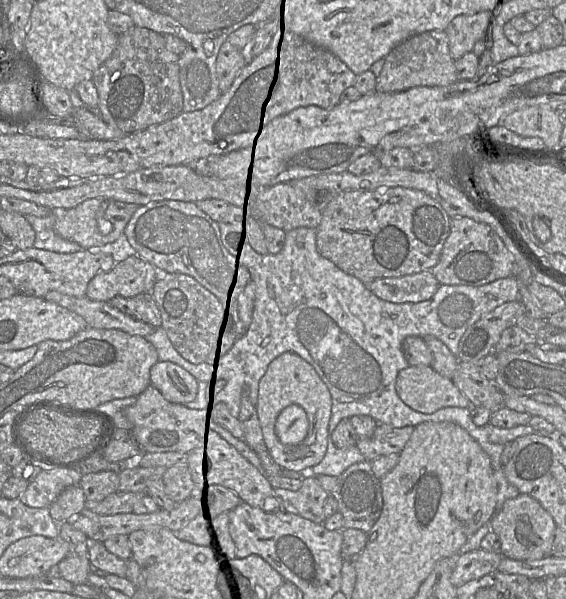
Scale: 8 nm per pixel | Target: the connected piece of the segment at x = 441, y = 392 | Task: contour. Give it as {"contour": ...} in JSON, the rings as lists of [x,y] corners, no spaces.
{"contour":[[[409,365],[401,370],[396,380],[396,391],[406,405],[424,414],[445,407],[472,407],[453,380],[440,375],[432,366]]]}

